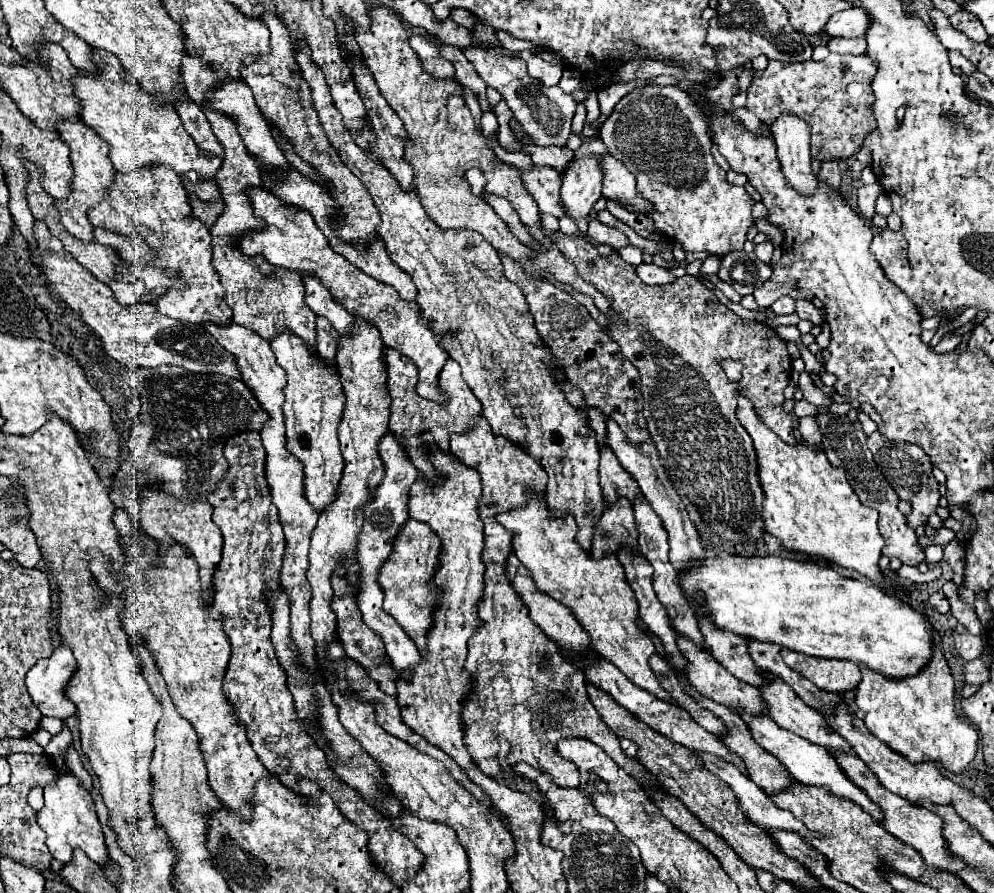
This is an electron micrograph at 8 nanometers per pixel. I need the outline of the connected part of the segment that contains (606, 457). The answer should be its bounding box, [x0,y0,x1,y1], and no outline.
[600,447,638,503]

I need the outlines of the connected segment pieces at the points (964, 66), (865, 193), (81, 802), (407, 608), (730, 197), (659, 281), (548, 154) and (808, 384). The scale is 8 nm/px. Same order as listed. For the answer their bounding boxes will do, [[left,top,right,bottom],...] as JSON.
[[949,51,976,75],[858,183,882,221],[38,773,108,865],[378,519,438,651],[600,85,754,253],[636,263,676,285],[524,141,572,173],[798,371,830,407]]

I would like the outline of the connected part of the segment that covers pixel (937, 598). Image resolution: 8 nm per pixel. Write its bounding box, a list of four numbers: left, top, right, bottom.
[930,591,950,613]

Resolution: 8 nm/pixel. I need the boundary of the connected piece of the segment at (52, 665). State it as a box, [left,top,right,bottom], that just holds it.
[26,645,78,719]

